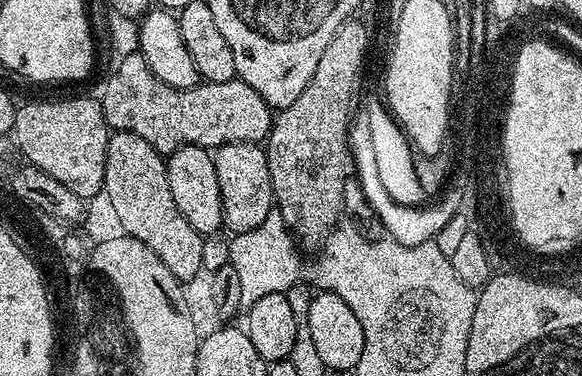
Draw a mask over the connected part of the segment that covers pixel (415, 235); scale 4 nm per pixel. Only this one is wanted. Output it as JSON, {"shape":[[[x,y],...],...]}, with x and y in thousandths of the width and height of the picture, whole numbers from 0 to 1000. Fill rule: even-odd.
{"shape":[[[625,285],[613,287],[605,311],[605,327],[598,351],[598,380],[605,407],[610,468],[619,484],[636,545],[639,545],[643,561],[646,561],[656,588],[668,633],[675,644],[698,652],[699,657],[725,652],[727,646],[747,638],[763,590],[761,572],[756,572],[754,545],[742,537],[713,551],[684,543],[667,519],[662,500],[656,497],[651,447],[648,447],[648,423],[644,423],[644,399],[641,394],[634,303]]]}

